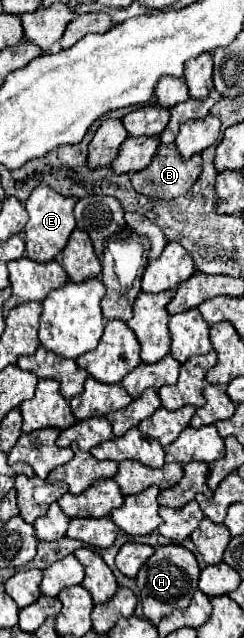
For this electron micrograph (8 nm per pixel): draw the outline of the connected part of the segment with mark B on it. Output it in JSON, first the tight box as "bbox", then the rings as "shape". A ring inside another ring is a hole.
{"bbox":[132,143,202,199],"shape":[[[174,143],[160,145],[152,163],[132,175],[132,187],[152,199],[176,199],[196,183],[202,173],[202,157],[184,159]]]}

